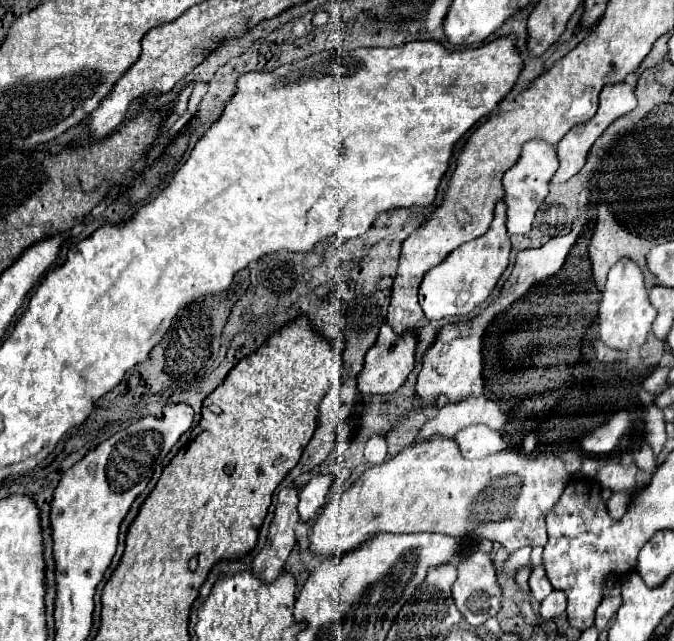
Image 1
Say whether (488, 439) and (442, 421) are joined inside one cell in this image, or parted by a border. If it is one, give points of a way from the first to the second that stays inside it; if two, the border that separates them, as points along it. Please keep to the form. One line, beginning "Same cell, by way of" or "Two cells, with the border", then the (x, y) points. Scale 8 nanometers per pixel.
Two cells, with the border (454, 438), (455, 434), (458, 434), (461, 430), (463, 430), (463, 428), (475, 424), (484, 424), (490, 426), (492, 429), (503, 430)

